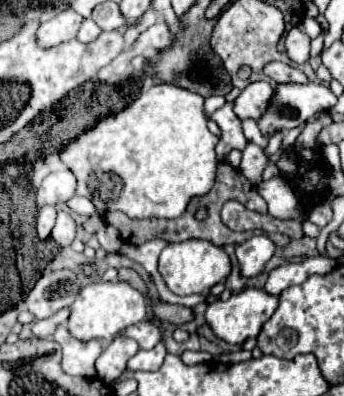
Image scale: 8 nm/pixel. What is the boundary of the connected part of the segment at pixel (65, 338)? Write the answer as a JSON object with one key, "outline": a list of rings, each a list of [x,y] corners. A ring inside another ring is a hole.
{"outline":[[[60,326],[54,332],[54,340],[62,346],[62,368],[70,376],[82,376],[82,378],[96,378],[94,362],[102,352],[102,346],[98,340],[80,342],[76,340],[66,326]]]}

